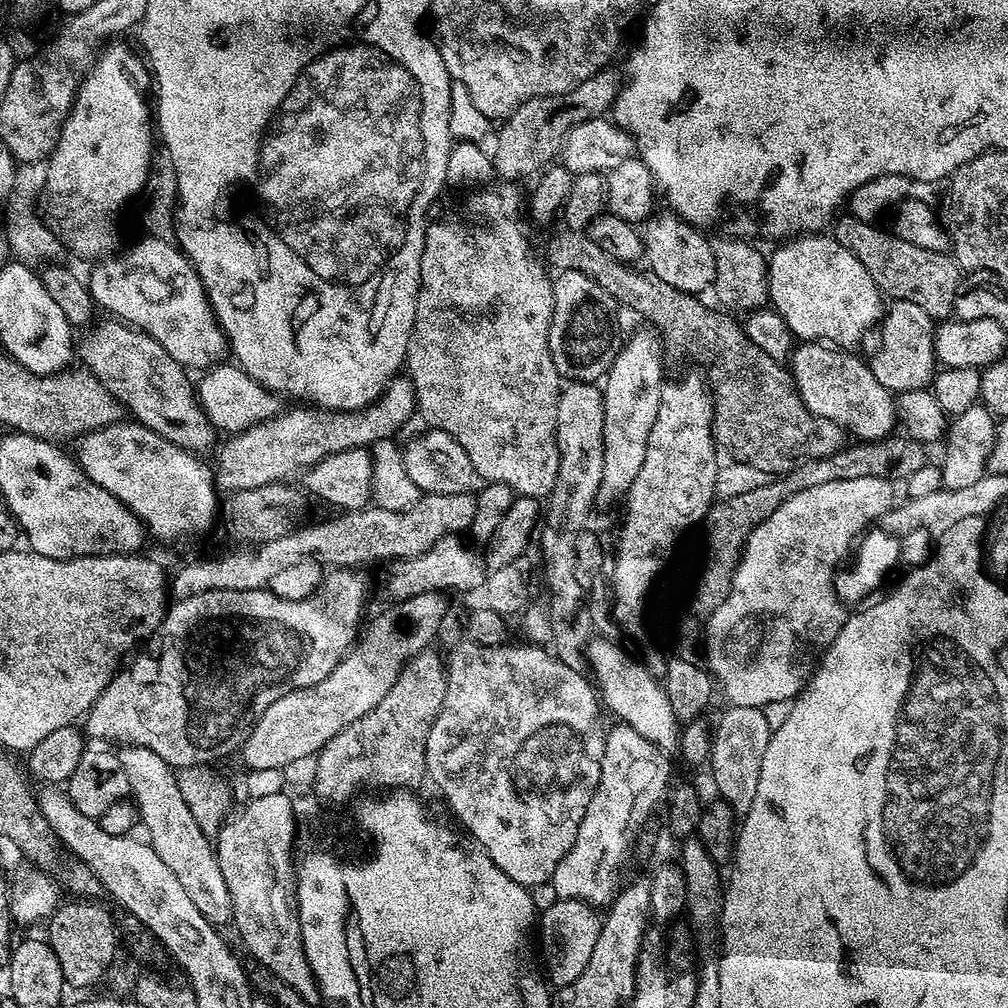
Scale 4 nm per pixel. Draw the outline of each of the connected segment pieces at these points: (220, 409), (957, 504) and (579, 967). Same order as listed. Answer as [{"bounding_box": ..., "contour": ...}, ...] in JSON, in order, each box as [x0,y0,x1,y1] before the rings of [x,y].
[{"bounding_box":[198,362,281,434],"contour":[[[221,362],[205,371],[198,384],[198,399],[208,420],[221,433],[235,434],[251,424],[261,424],[263,420],[271,420],[280,415],[281,397],[270,388],[265,388],[250,374],[243,372],[232,362]]]},{"bounding_box":[878,474,1004,538],"contour":[[[986,474],[978,482],[974,482],[974,485],[963,487],[958,491],[941,488],[927,494],[927,496],[909,499],[905,501],[906,504],[895,505],[880,517],[878,521],[879,529],[897,538],[905,538],[914,530],[924,529],[924,531],[929,532],[932,538],[939,538],[950,530],[951,526],[964,518],[987,515],[989,513],[987,507],[990,502],[999,505],[998,499],[992,498],[992,496],[998,496],[1002,482],[1004,480],[1000,480],[1000,475]]]},{"bounding_box":[538,898,602,988],"contour":[[[556,898],[553,901],[545,912],[543,909],[539,913],[538,932],[540,928],[540,948],[544,951],[543,975],[549,985],[561,988],[574,982],[574,978],[586,970],[586,962],[590,962],[590,954],[594,954],[594,945],[598,943],[602,920],[599,915],[596,917],[597,909],[593,905],[583,904],[581,900]]]}]

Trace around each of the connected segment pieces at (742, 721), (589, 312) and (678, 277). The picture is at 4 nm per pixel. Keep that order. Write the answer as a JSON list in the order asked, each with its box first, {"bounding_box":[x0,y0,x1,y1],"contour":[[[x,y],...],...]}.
[{"bounding_box":[712,704,774,817],"contour":[[[732,704],[720,716],[720,722],[712,735],[712,780],[716,783],[719,799],[724,800],[736,811],[737,817],[744,817],[754,802],[758,790],[758,778],[762,774],[762,758],[766,758],[766,746],[774,729],[768,725],[763,708]]]},{"bounding_box":[561,296,622,382],"contour":[[[611,296],[608,302],[590,298],[582,300],[572,308],[562,330],[562,356],[566,370],[561,370],[561,377],[568,382],[596,382],[608,375],[611,364],[622,347],[620,328],[616,325],[618,305]]]},{"bounding_box":[642,210,716,294],"contour":[[[671,210],[657,211],[648,217],[642,225],[642,237],[644,244],[643,259],[648,262],[646,264],[647,271],[653,272],[658,278],[662,278],[662,282],[674,286],[674,290],[682,290],[683,292],[691,292],[693,294],[704,294],[704,291],[711,289],[716,283],[716,271],[714,270],[714,250],[712,249],[712,240],[709,239],[701,229],[695,224],[686,223],[681,216],[676,215]]]}]

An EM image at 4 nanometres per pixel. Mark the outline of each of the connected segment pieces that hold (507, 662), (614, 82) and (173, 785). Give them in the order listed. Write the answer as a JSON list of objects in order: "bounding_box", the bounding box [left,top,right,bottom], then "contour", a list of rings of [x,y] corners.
[{"bounding_box":[425,642,606,886],"contour":[[[505,642],[503,644],[495,644],[494,646],[482,646],[481,644],[469,643],[468,648],[464,648],[456,657],[453,658],[452,664],[450,660],[450,667],[447,669],[448,689],[445,692],[445,701],[442,702],[440,713],[434,718],[433,724],[429,728],[429,737],[426,738],[426,756],[425,766],[427,768],[427,775],[432,776],[434,783],[440,786],[441,792],[445,798],[448,799],[449,804],[452,806],[453,812],[464,823],[463,831],[473,836],[471,839],[483,851],[488,853],[490,859],[500,867],[503,872],[509,876],[514,882],[525,886],[533,886],[532,884],[547,885],[552,879],[554,870],[558,866],[558,862],[562,862],[562,858],[570,850],[570,846],[574,842],[574,834],[578,834],[578,822],[582,822],[582,814],[586,810],[585,800],[558,800],[558,786],[568,786],[568,770],[544,770],[544,772],[534,772],[530,770],[522,770],[522,766],[518,766],[520,762],[514,758],[510,764],[510,756],[514,754],[516,746],[522,744],[524,748],[524,756],[526,756],[526,764],[536,762],[536,760],[546,760],[544,756],[548,756],[548,752],[544,750],[544,736],[542,732],[552,730],[554,726],[568,726],[568,730],[580,730],[584,734],[584,740],[588,742],[586,746],[586,754],[603,754],[598,750],[604,750],[604,738],[606,735],[605,725],[600,725],[600,712],[602,713],[602,704],[598,699],[598,692],[591,684],[588,685],[588,680],[583,675],[583,671],[566,666],[561,660],[556,659],[551,651],[545,650],[540,646],[523,646],[519,648],[518,645],[512,644],[513,642]]]},{"bounding_box":[491,71,622,180],"contour":[[[608,71],[595,72],[589,80],[569,92],[530,98],[522,102],[518,110],[510,113],[499,125],[501,128],[496,136],[496,152],[491,153],[495,175],[504,180],[520,180],[527,172],[535,173],[543,169],[553,159],[551,156],[555,157],[561,151],[570,130],[588,119],[603,117],[615,104],[616,93],[622,84],[621,77]]]},{"bounding_box":[119,746,232,926],"contour":[[[124,746],[119,754],[122,770],[126,770],[126,778],[130,778],[130,796],[140,812],[140,824],[148,831],[147,842],[170,866],[171,873],[182,882],[191,901],[209,922],[215,926],[227,925],[232,918],[230,890],[226,890],[226,878],[222,878],[222,866],[218,866],[213,841],[198,826],[182,796],[177,769],[162,762],[150,748]]]}]

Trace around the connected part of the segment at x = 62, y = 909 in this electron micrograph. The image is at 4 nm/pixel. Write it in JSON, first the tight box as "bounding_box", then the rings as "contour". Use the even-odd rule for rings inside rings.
{"bounding_box":[46,898,118,988],"contour":[[[72,898],[69,901],[69,904],[61,903],[47,921],[46,939],[54,950],[54,958],[58,958],[58,966],[62,966],[65,985],[88,988],[107,974],[116,956],[118,924],[112,921],[111,914],[95,899]]]}

